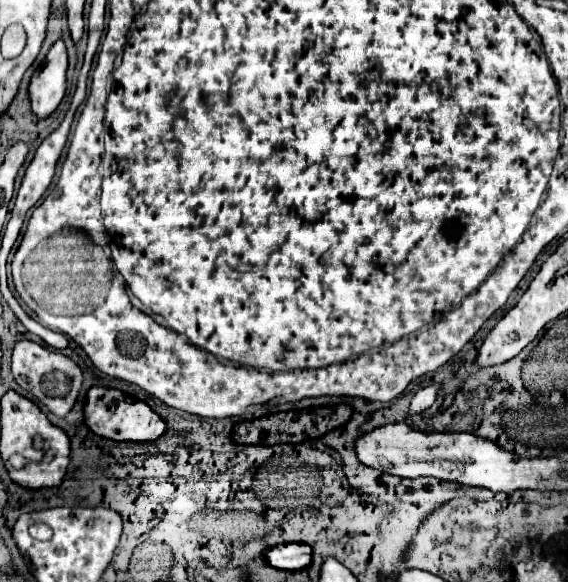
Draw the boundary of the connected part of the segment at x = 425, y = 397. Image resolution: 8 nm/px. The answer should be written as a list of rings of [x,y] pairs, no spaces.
[[[424,387],[424,389],[420,389],[420,391],[412,397],[410,413],[422,413],[422,411],[426,411],[426,409],[434,403],[436,393],[438,393],[438,387]]]

